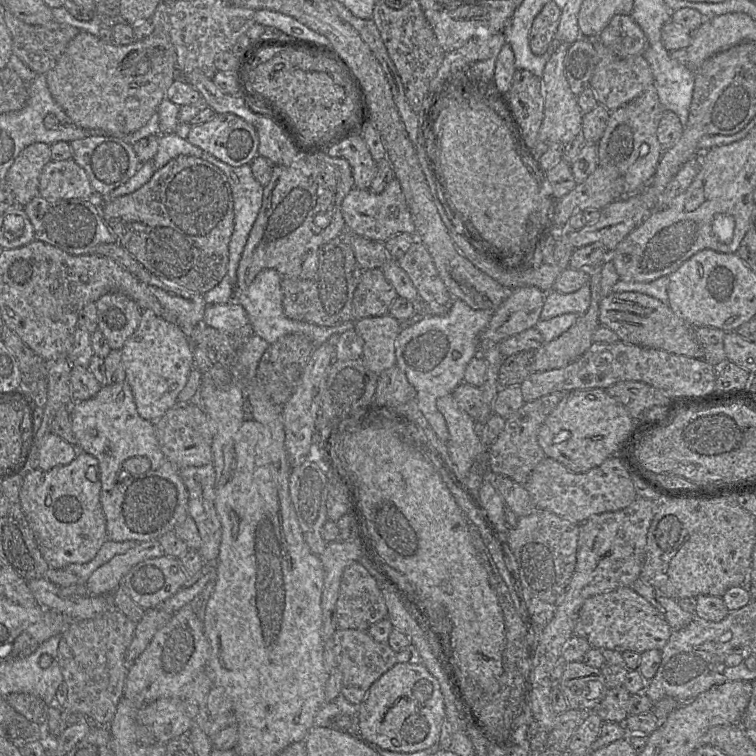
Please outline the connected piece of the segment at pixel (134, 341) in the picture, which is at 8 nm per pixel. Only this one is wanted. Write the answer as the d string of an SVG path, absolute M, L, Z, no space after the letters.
M152 310L142 311L138 328L121 349L121 360L137 412L152 422L178 404L177 396L185 387L190 371L195 368L193 345L181 328L157 316Z

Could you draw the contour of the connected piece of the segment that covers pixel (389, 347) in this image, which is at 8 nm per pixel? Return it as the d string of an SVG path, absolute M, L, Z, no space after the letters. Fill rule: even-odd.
M387 313L355 321L353 329L363 340L361 359L369 370L380 375L396 365L395 340L402 330L400 321Z

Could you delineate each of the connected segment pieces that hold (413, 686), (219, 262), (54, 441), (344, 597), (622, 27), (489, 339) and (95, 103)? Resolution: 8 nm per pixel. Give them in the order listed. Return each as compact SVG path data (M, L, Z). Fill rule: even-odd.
M397 662L371 685L358 706L359 738L384 750L413 753L438 743L445 717L445 701L438 680L422 663Z
M179 155L171 159L163 167L158 168L151 179L136 191L114 199L104 199L99 203L99 206L105 223L117 237L117 243L128 251L144 269L160 278L166 284L176 285L190 292L203 295L214 288L226 275L229 262L229 241L234 228L233 196L226 175L212 163L194 156Z
M50 432L40 441L37 466L47 471L55 466L67 465L76 457L78 451L76 446Z
M358 561L345 568L336 604L338 630L367 631L387 618L387 606L376 579Z
M631 15L613 16L597 40L620 58L644 55L647 49L646 35Z
M536 286L517 287L494 311L488 326L480 333L481 346L498 345L502 340L534 327L540 320L545 291Z
M80 31L45 76L53 98L73 124L94 132L93 135L124 138L144 126L166 97L168 88L177 78L176 52L165 33L151 34L134 43L118 45L104 42L96 35Z

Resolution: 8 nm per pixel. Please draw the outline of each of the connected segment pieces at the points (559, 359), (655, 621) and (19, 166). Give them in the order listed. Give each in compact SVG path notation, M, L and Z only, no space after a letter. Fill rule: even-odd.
M591 269L589 281L590 306L585 314L565 332L534 351L532 372L562 368L577 360L593 343L593 333L599 324L599 304L602 299L601 274Z
M619 587L588 598L579 611L574 636L587 639L591 647L620 653L643 653L662 648L668 642L672 628L658 610L631 587Z
M42 142L25 147L16 157L5 181L12 189L18 206L24 207L38 195L40 174L50 160L50 146Z

